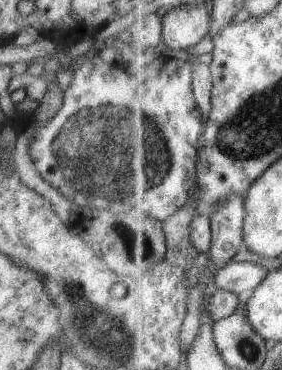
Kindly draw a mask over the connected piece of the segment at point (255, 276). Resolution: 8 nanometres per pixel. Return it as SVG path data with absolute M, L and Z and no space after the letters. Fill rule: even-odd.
M228 262L216 272L219 290L231 291L238 295L250 294L266 279L266 267L253 262Z

